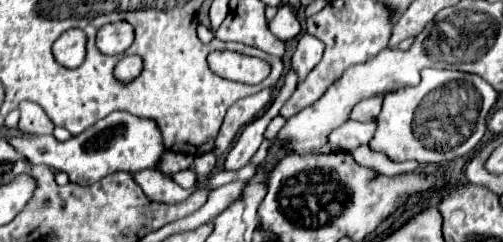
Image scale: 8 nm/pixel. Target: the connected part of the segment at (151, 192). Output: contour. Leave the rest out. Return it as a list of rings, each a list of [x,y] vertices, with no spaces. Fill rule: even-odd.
[[[152,170],[152,172],[140,172],[140,176],[134,176],[134,180],[142,186],[144,194],[152,202],[162,202],[162,204],[178,204],[186,200],[190,194],[193,194],[200,186],[194,185],[188,190],[178,186],[170,176]]]

